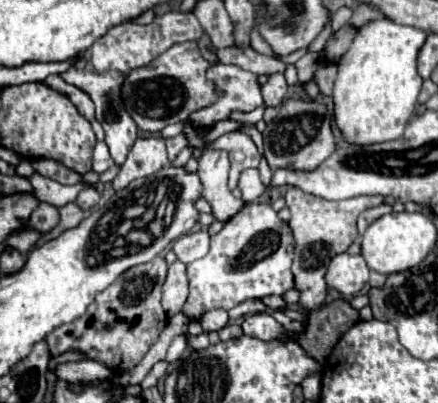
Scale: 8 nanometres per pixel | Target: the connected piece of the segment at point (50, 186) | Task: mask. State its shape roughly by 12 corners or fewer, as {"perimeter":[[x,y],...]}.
{"perimeter":[[38,173],[34,195],[54,207],[74,201],[86,185],[60,185]]}

